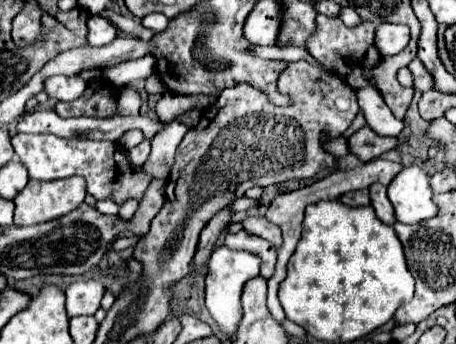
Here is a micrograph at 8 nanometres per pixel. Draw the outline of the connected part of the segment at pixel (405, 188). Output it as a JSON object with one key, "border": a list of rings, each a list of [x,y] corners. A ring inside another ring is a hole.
{"border":[[[405,167],[389,183],[389,201],[395,209],[395,219],[401,223],[419,223],[437,215],[429,175],[419,167]]]}

